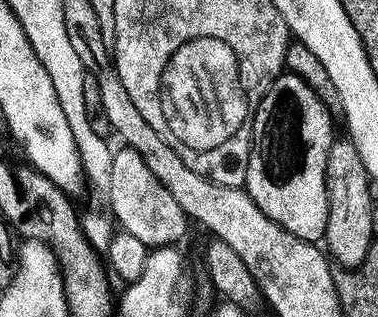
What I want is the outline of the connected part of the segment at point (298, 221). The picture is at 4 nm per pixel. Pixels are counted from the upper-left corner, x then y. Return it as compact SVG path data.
M282 73L267 89L261 99L253 122L253 148L249 150L249 164L244 188L259 205L259 209L271 221L275 221L287 233L305 239L309 243L324 240L327 229L329 198L325 188L327 153L331 149L335 132L335 119L329 115L323 101L307 86L304 80L292 73Z

